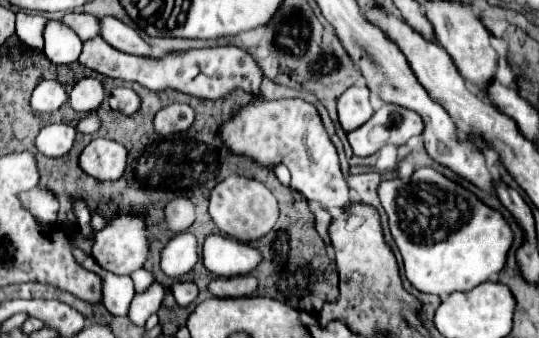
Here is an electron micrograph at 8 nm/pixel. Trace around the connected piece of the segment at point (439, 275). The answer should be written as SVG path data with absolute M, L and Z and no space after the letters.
M419 168L409 178L383 180L377 188L377 194L389 216L391 236L403 256L405 276L417 290L445 298L453 292L467 292L503 270L507 252L513 244L513 230L501 212L483 204L471 190L449 180L433 168Z

